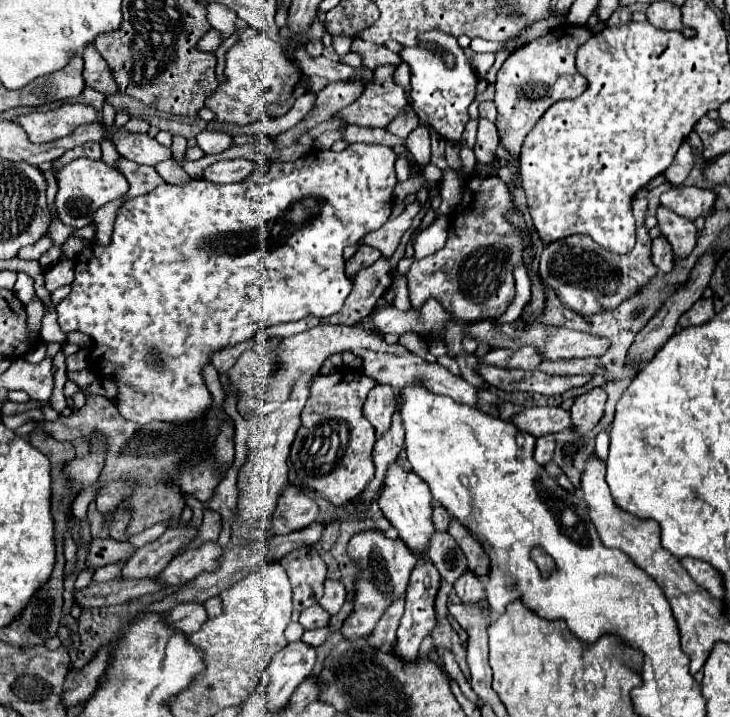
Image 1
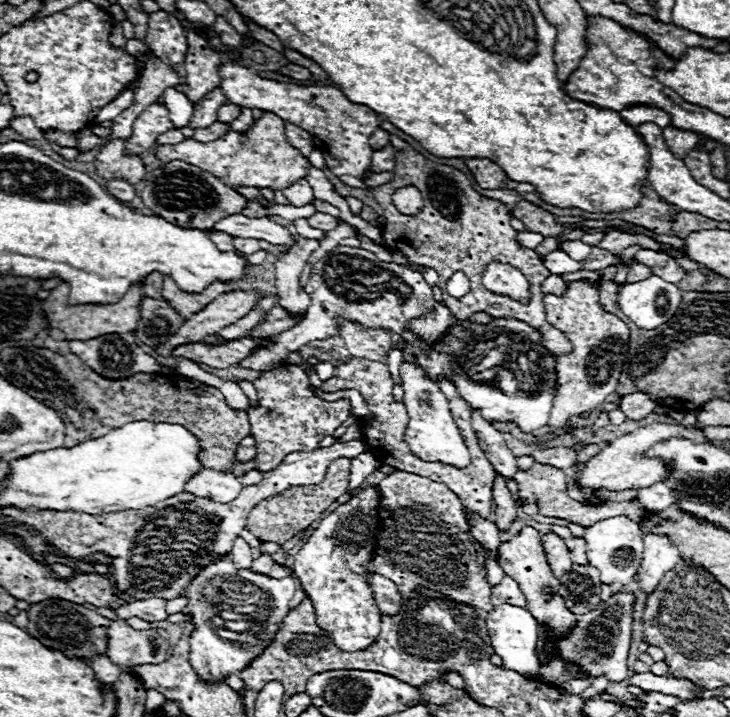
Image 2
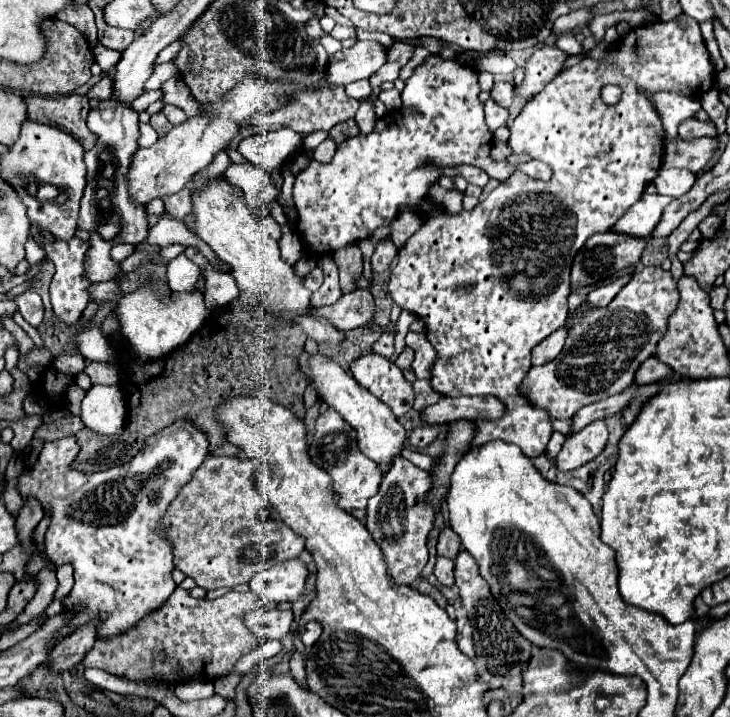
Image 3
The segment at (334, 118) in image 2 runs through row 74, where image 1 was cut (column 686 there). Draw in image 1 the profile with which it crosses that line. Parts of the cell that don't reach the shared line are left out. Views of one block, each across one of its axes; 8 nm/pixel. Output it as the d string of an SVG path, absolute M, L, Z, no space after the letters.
M658 208L658 226L664 234L664 238L670 242L672 246L672 252L674 252L674 258L680 260L680 258L686 258L694 246L696 246L696 236L698 236L698 230L694 226L694 222L682 218L682 216L676 216L674 212L668 212L666 208Z

